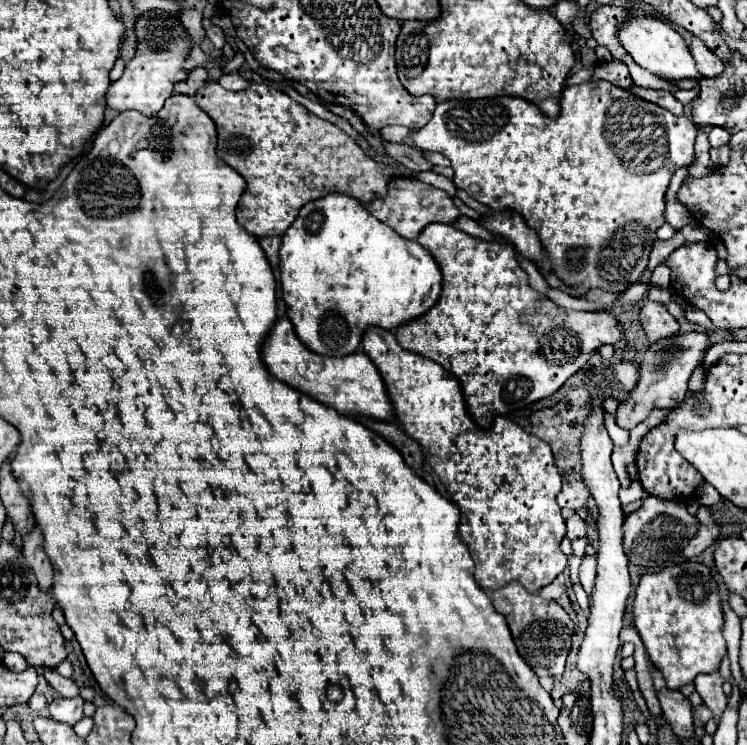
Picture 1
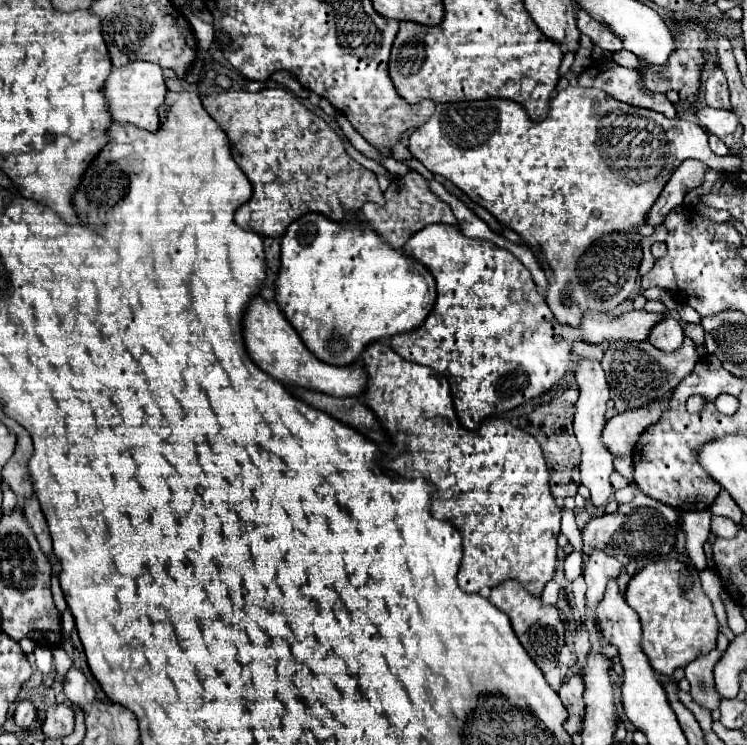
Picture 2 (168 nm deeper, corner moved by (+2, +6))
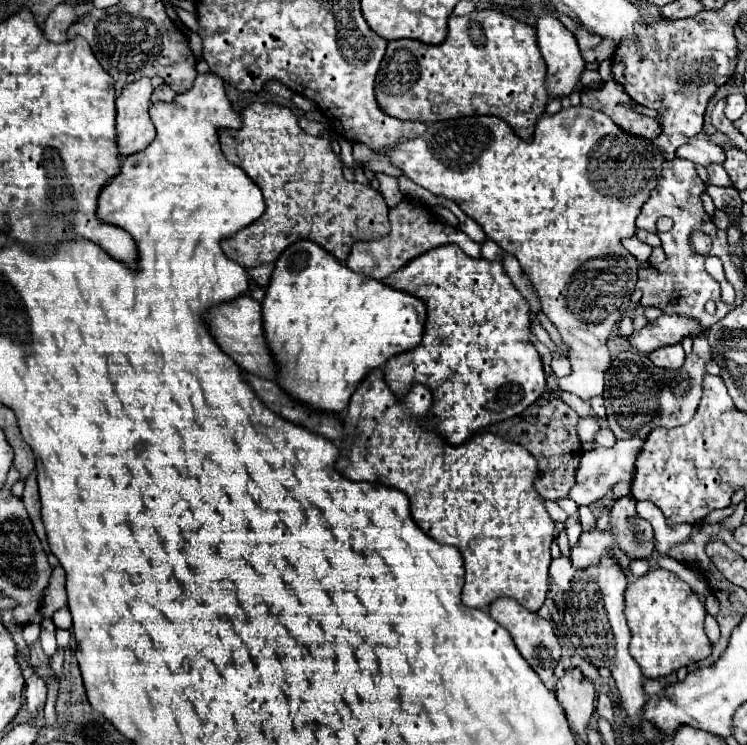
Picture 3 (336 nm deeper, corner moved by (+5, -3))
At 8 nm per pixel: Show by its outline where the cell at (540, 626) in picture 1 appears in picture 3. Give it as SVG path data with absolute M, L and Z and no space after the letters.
M498 598L496 602L492 602L490 616L510 632L518 652L524 656L524 660L530 664L530 668L542 678L542 682L548 682L554 676L554 668L560 660L560 644L558 644L552 624L548 620L540 618L538 614L524 610L524 606L520 606L512 598Z

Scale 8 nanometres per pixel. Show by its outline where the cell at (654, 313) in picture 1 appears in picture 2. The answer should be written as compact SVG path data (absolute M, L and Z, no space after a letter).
M665 315L663 321L659 321L651 335L649 335L649 343L655 345L657 349L661 351L677 351L683 343L683 329L681 329L681 323L675 321L671 315Z

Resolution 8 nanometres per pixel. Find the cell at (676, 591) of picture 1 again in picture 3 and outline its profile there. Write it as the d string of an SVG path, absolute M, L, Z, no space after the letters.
M656 568L636 578L626 594L626 620L632 632L630 654L646 678L662 678L678 668L710 656L710 640L704 632L706 608L692 588L668 570Z

